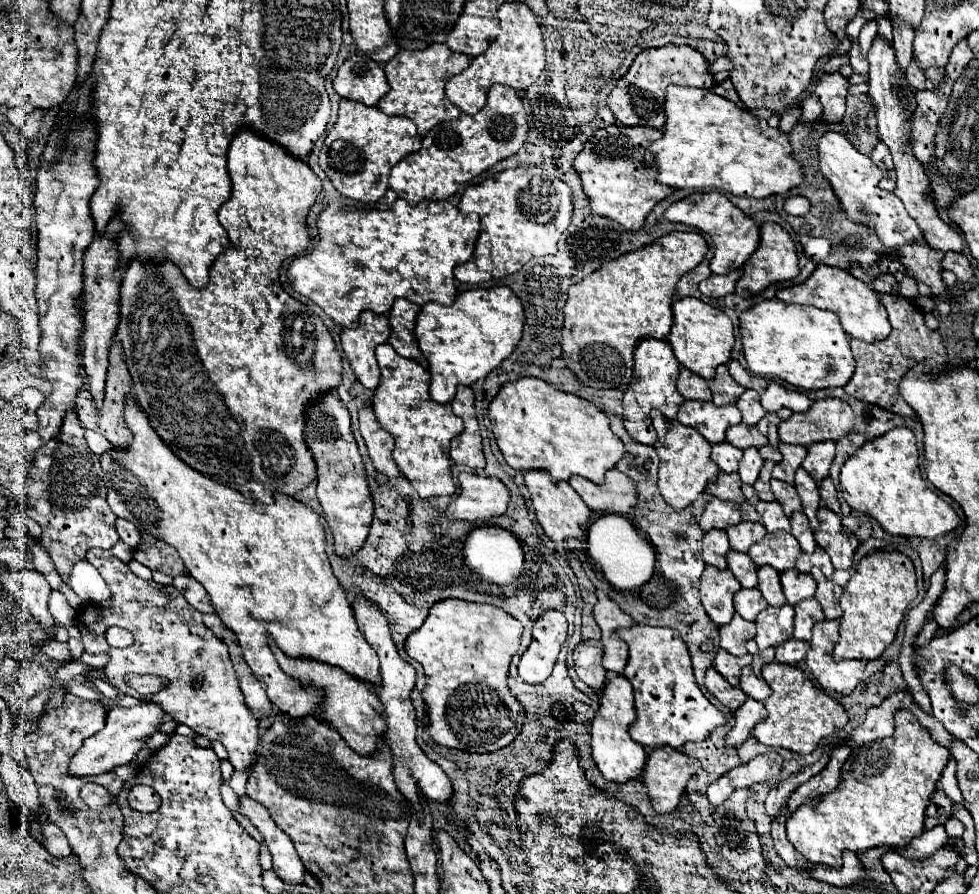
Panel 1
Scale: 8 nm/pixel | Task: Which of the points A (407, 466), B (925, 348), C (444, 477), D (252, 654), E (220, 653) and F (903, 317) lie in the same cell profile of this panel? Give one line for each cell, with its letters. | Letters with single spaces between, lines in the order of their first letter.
A C
B F
D
E

